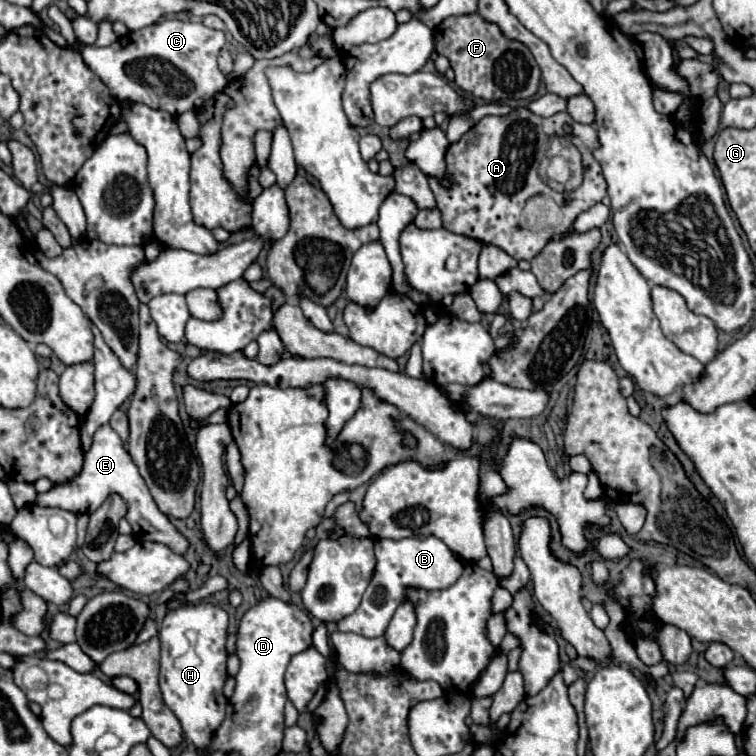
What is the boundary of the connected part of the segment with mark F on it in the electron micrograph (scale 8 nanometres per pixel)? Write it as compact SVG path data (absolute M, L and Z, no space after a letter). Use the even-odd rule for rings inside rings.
M479 13L445 19L435 29L435 51L449 59L449 63L455 71L455 85L477 99L483 99L483 101L529 101L539 89L541 69L537 67L537 61L533 59L531 51L523 43L505 37L495 23L487 23L485 19L481 19Z

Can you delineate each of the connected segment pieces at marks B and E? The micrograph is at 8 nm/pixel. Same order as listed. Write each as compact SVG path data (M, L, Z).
M413 537L413 539L377 539L375 541L375 571L369 581L369 587L363 593L361 605L355 613L343 617L337 623L339 631L357 633L363 637L381 637L395 613L395 609L405 601L405 591L409 587L421 587L429 591L439 591L451 587L463 571L457 555L437 537Z
M103 425L93 435L93 443L91 443L89 451L85 451L85 463L81 467L81 475L77 475L77 479L69 479L69 483L55 483L47 493L39 493L35 503L39 507L59 507L65 511L73 511L77 515L81 515L81 513L89 515L111 493L119 493L127 501L127 505L129 505L127 521L131 523L133 535L137 539L163 543L171 551L177 551L177 555L183 555L187 551L189 541L175 529L175 525L169 521L169 517L165 513L161 513L159 507L153 503L153 497L151 497L143 477L139 475L137 465L133 463L131 455L123 447L123 441L119 439L119 435L109 425Z

